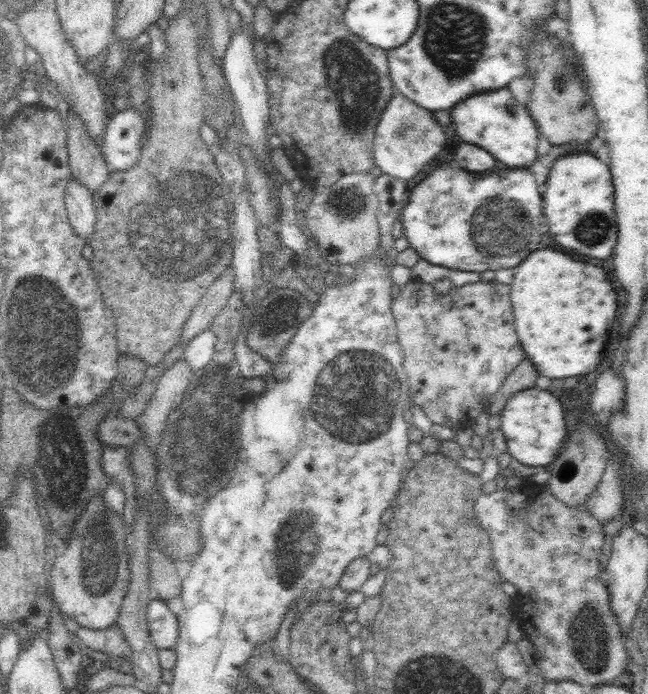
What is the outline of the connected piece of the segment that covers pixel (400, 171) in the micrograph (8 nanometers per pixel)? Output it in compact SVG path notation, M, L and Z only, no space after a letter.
M396 91L390 99L376 128L373 156L375 166L404 182L412 180L424 166L432 162L442 150L446 136L444 127L436 121L433 111L422 108L418 103Z

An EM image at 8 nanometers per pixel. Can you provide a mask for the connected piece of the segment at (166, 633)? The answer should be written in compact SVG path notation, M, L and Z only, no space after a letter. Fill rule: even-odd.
M153 596L146 610L149 634L158 649L174 648L179 639L179 622L166 600Z

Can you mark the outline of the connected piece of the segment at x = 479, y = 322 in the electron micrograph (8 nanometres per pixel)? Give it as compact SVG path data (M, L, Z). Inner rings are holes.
M412 278L407 285L400 289L400 295L393 300L391 311L394 315L399 345L403 350L403 368L407 374L411 402L420 406L434 425L449 426L450 428L455 429L462 424L472 423L473 409L478 406L478 410L480 410L481 403L482 410L485 411L489 402L489 397L498 392L498 389L502 386L506 377L512 374L512 371L520 364L520 361L524 356L526 356L526 354L524 354L525 350L522 348L518 333L515 329L513 306L511 305L509 295L511 285L502 284L496 280L491 280L489 283L478 281L452 288L449 290L448 294L438 294L434 291L433 285L422 282L417 278Z

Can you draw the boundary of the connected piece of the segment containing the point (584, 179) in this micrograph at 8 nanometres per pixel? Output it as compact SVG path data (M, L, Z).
M574 152L568 156L560 156L554 162L546 182L543 212L549 222L551 236L564 248L592 258L612 256L618 236L614 186L610 167L595 155Z

